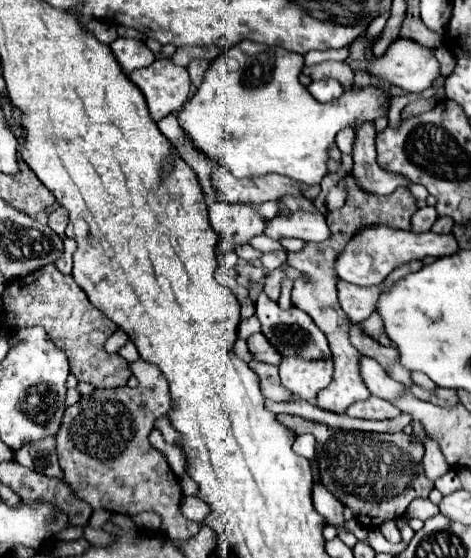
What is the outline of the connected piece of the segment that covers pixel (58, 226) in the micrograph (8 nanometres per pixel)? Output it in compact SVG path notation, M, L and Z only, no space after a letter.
M58 207L58 209L54 209L54 211L48 215L48 227L54 229L58 235L64 233L66 225L68 225L68 213L66 213L66 209Z

